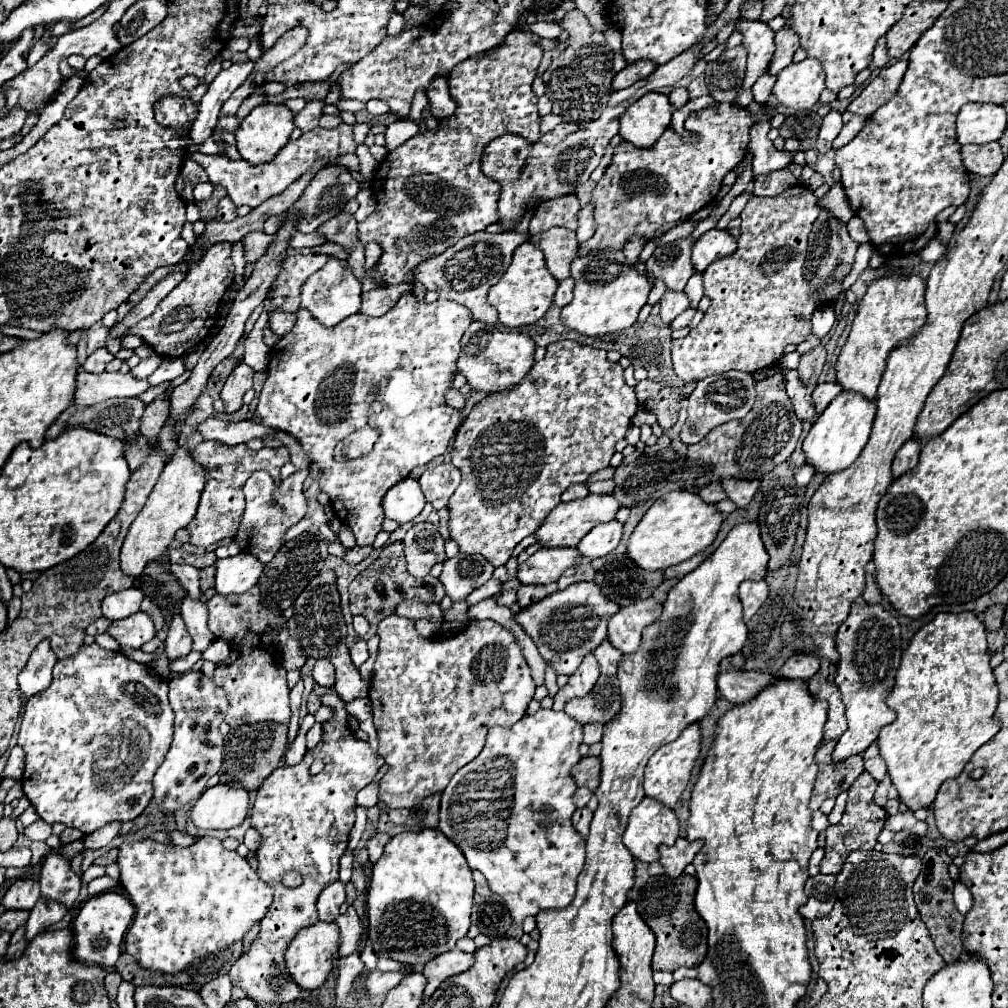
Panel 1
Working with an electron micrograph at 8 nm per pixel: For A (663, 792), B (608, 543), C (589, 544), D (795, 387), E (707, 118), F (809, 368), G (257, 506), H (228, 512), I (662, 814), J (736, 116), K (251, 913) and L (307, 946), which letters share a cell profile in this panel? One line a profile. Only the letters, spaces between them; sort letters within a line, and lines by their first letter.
A
B C
D
E J
F
G
H
I
K
L

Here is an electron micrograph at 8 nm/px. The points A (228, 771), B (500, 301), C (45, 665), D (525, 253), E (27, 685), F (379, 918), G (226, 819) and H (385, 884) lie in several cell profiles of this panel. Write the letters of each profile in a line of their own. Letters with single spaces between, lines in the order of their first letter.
A
B D
C E
F H
G

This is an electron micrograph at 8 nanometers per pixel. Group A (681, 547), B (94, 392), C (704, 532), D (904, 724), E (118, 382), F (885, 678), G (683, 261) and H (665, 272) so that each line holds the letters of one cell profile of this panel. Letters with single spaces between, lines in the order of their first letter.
A C
B E
D
F
G H

